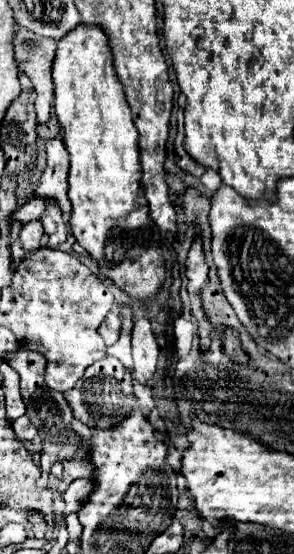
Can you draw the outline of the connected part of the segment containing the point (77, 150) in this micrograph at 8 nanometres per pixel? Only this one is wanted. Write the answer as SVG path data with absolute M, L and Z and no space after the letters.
M77 24L77 28L73 28L71 32L67 32L59 42L57 42L57 52L55 52L55 58L53 58L53 84L55 84L55 112L57 112L57 120L59 120L59 126L63 130L63 142L65 142L65 148L69 152L69 200L73 204L73 210L71 210L71 232L73 236L77 238L77 242L91 254L93 260L97 260L99 264L99 270L103 276L111 278L121 290L125 290L131 298L135 300L145 300L145 298L151 298L157 294L161 282L165 280L165 262L163 262L163 252L161 252L161 234L159 234L159 228L155 228L155 222L149 218L149 206L147 206L147 198L145 198L145 192L143 192L143 184L141 184L141 162L139 162L139 138L137 138L137 128L133 124L133 118L131 118L131 110L129 110L129 104L125 100L125 92L123 92L123 84L119 82L119 76L113 68L113 54L111 54L111 48L109 48L109 40L105 36L105 32L99 28L99 26L93 26L93 24Z

